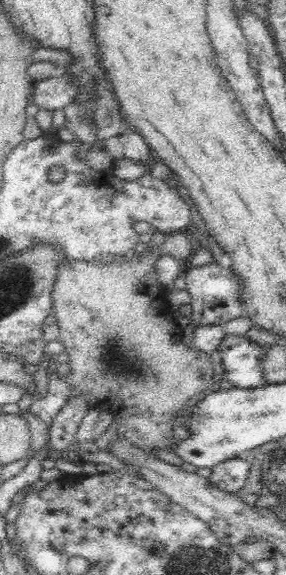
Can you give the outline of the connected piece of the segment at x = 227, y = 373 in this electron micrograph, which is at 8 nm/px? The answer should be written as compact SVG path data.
M228 334L211 354L215 375L232 382L237 389L257 389L267 385L263 359L267 345L260 345L246 334Z

